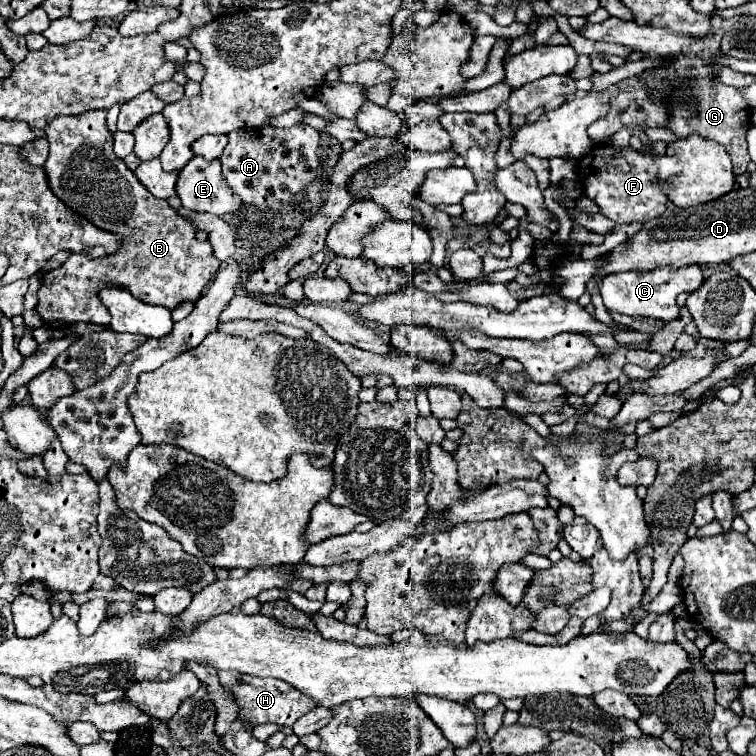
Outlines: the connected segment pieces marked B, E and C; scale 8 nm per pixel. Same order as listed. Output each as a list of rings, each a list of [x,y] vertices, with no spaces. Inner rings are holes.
[[[89,110],[77,116],[59,116],[45,126],[51,144],[45,174],[51,192],[73,212],[85,216],[95,226],[123,238],[123,248],[109,258],[89,260],[71,254],[69,260],[47,272],[39,288],[35,312],[49,328],[63,328],[75,322],[109,324],[109,310],[101,306],[97,290],[101,286],[125,286],[145,304],[173,310],[179,302],[195,302],[221,262],[213,256],[209,242],[195,240],[195,228],[181,218],[167,200],[159,200],[139,182],[133,170],[115,156],[113,134],[107,128],[107,110]]]
[[[195,156],[179,174],[177,196],[185,208],[215,216],[233,214],[241,208],[241,198],[227,186],[221,162],[207,162]]]
[[[697,264],[689,266],[659,266],[653,270],[627,270],[609,274],[601,282],[601,296],[609,312],[627,316],[653,316],[663,322],[679,318],[679,308],[675,298],[681,292],[693,292],[701,284],[701,268]]]

